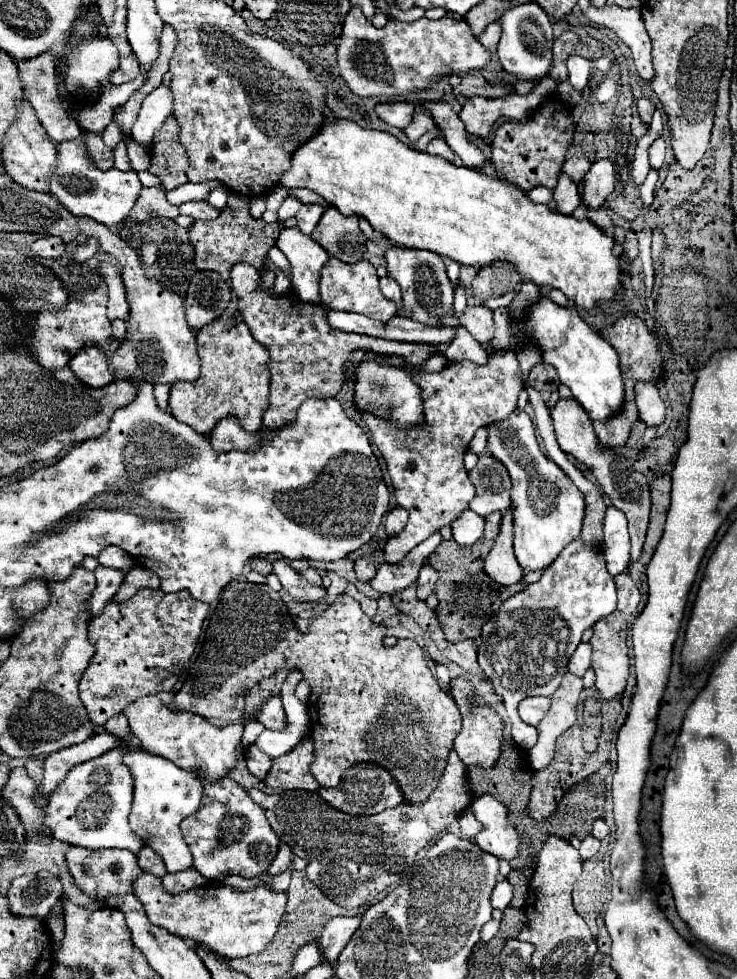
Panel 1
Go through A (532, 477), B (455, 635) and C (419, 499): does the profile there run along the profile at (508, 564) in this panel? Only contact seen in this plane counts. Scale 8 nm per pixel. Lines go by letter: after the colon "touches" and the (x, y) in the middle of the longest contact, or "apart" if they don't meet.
A: touches (512, 542)
B: touches (490, 576)
C: apart

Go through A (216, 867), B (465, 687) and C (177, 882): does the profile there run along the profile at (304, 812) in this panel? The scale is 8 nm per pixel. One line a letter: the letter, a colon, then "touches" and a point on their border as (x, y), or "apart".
A: touches (264, 813)
B: touches (460, 758)
C: apart

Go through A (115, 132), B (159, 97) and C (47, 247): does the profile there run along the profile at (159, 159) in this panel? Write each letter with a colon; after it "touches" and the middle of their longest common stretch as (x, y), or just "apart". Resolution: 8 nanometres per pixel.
A: apart
B: touches (158, 130)
C: apart

